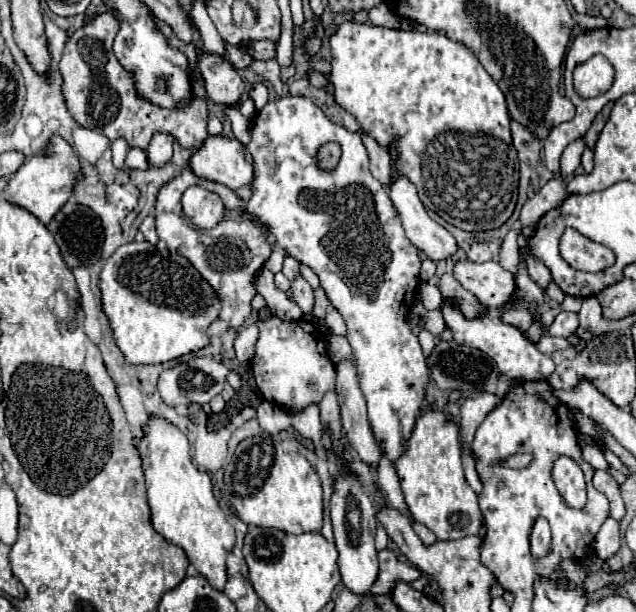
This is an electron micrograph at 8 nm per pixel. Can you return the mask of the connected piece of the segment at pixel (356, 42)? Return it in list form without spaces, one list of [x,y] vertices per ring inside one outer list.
[[[341,22],[335,32],[329,36],[329,44],[331,44],[331,74],[329,74],[329,82],[333,84],[333,94],[335,100],[341,108],[345,108],[349,114],[353,114],[357,118],[357,122],[361,124],[361,128],[371,134],[379,144],[383,144],[385,148],[391,146],[391,140],[395,134],[401,136],[399,140],[399,158],[397,158],[397,168],[401,174],[405,174],[419,192],[421,202],[433,210],[435,214],[439,214],[445,222],[461,228],[461,230],[493,230],[499,228],[501,224],[507,222],[507,218],[513,214],[515,210],[515,202],[517,202],[517,184],[519,184],[519,162],[517,162],[517,152],[513,148],[511,142],[511,130],[509,130],[509,112],[507,112],[507,104],[505,104],[505,96],[501,92],[501,88],[495,84],[495,80],[491,78],[491,74],[481,66],[481,62],[477,60],[477,56],[463,44],[463,42],[455,42],[449,40],[445,34],[441,32],[419,32],[419,30],[393,30],[393,28],[379,28],[379,26],[369,26],[369,24],[361,24],[361,22]]]

